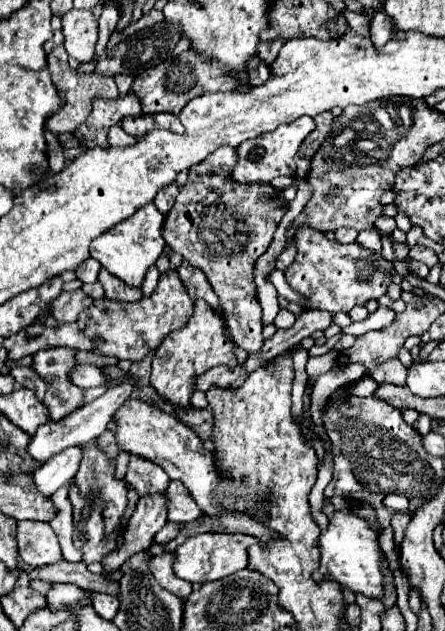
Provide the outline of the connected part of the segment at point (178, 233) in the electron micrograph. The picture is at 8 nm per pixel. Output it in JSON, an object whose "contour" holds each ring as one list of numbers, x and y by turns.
{"contour":[[225,145,189,169,187,183,181,187,173,209,165,215,163,239,167,247,207,275,223,305,229,335,251,355,263,347,263,323,259,321,261,313,253,283,255,261,269,247,287,203,271,185,243,185,229,179,231,165,235,165,235,149]]}

